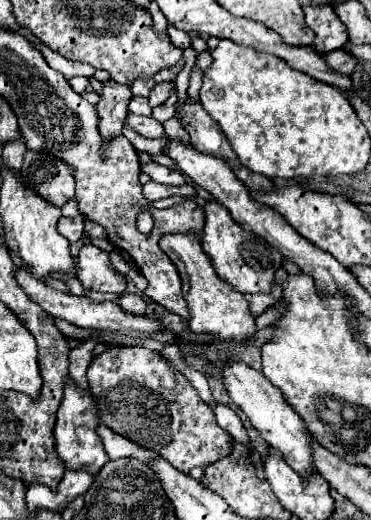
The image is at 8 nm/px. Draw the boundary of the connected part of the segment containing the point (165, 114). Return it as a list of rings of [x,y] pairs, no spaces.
[[[159,106],[159,108],[155,108],[153,110],[153,114],[151,114],[157,122],[167,122],[169,118],[173,118],[175,116],[175,106]]]

